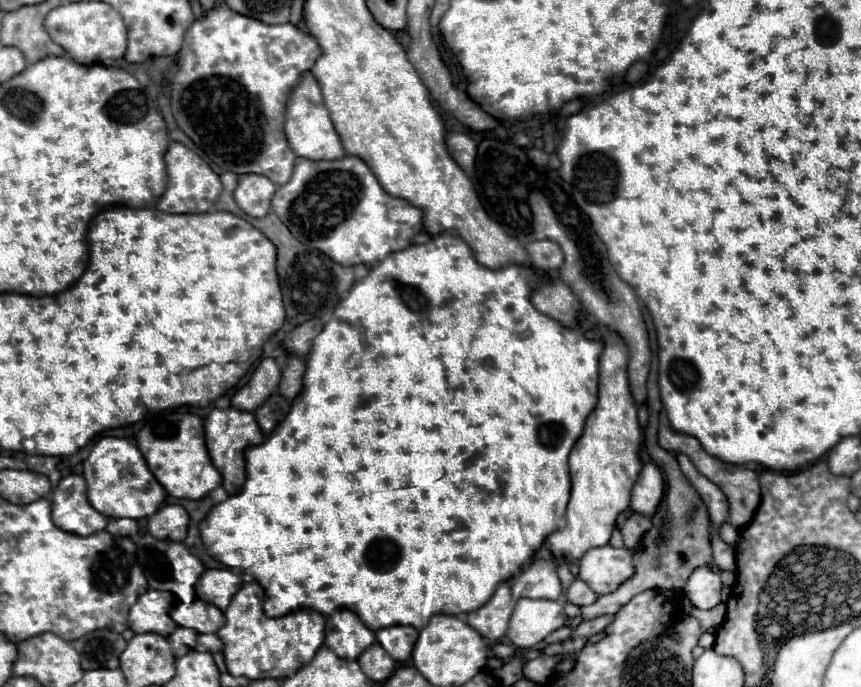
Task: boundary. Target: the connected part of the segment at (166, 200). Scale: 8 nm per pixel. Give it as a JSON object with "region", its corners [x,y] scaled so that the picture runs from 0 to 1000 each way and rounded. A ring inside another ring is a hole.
{"region":[[[199,208],[192,223],[196,266],[194,278],[182,295],[182,304],[192,310],[240,310],[250,304],[250,293],[257,281],[257,263],[254,255],[247,252],[247,246],[222,217],[217,217],[210,208]]]}

